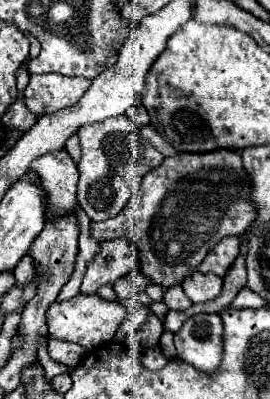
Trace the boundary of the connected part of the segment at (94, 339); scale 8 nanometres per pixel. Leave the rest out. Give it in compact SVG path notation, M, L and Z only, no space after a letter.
M79 294L67 302L55 302L55 306L51 306L51 310L47 312L49 336L63 338L69 342L77 342L77 344L85 346L87 350L93 350L99 344L105 344L115 336L115 332L119 330L119 326L125 320L125 316L127 316L127 310L119 302L103 300L97 294L93 294L93 296Z

